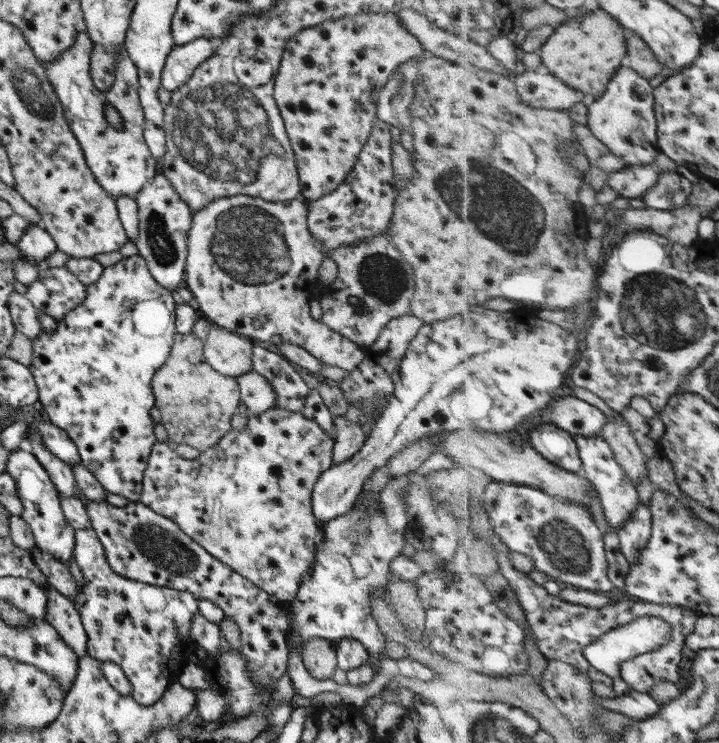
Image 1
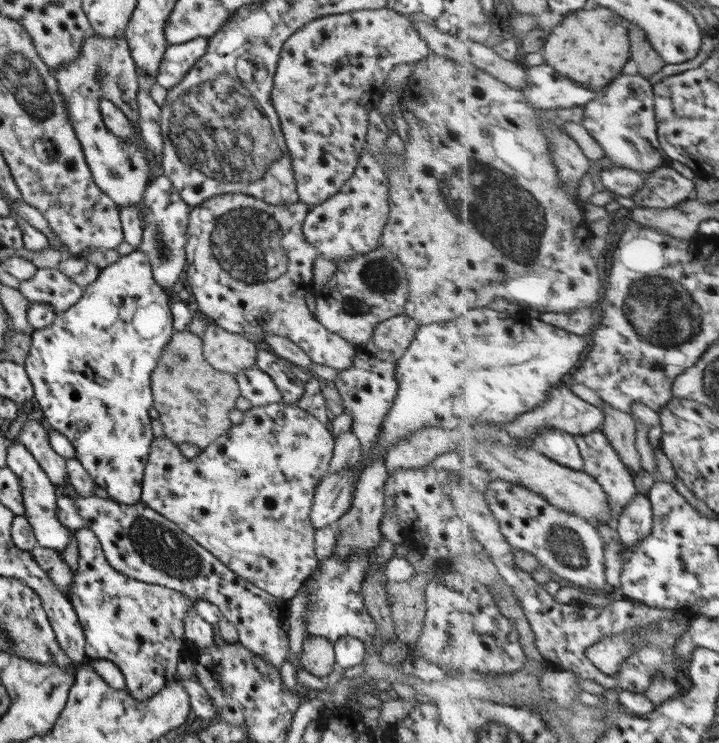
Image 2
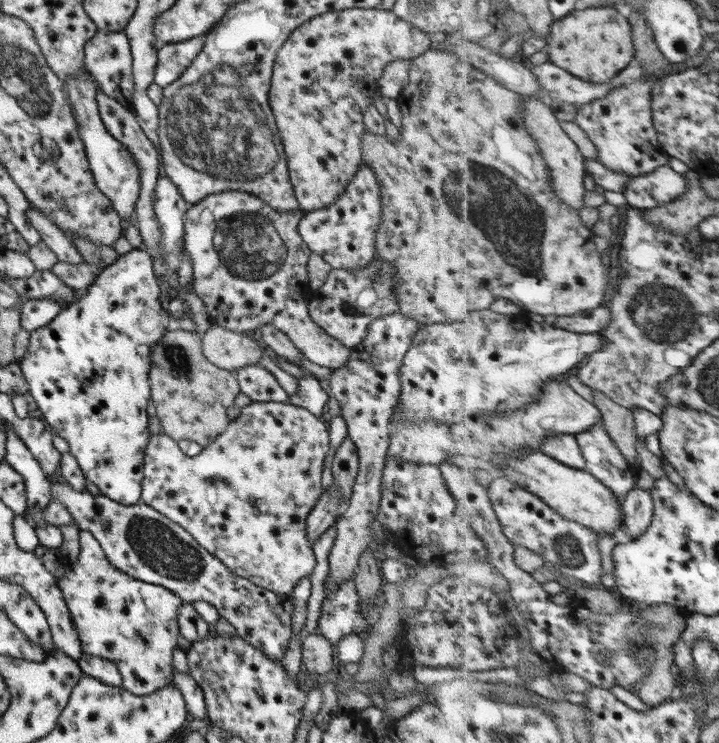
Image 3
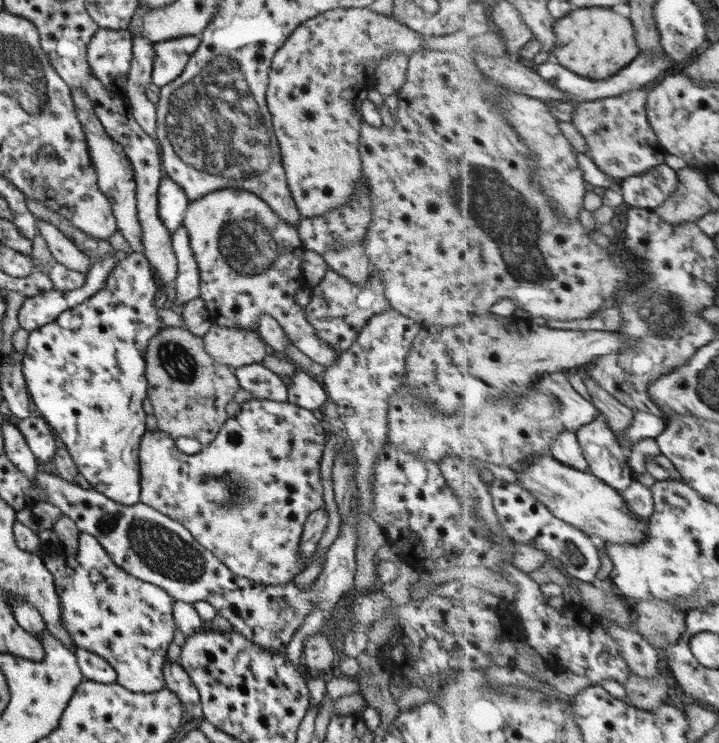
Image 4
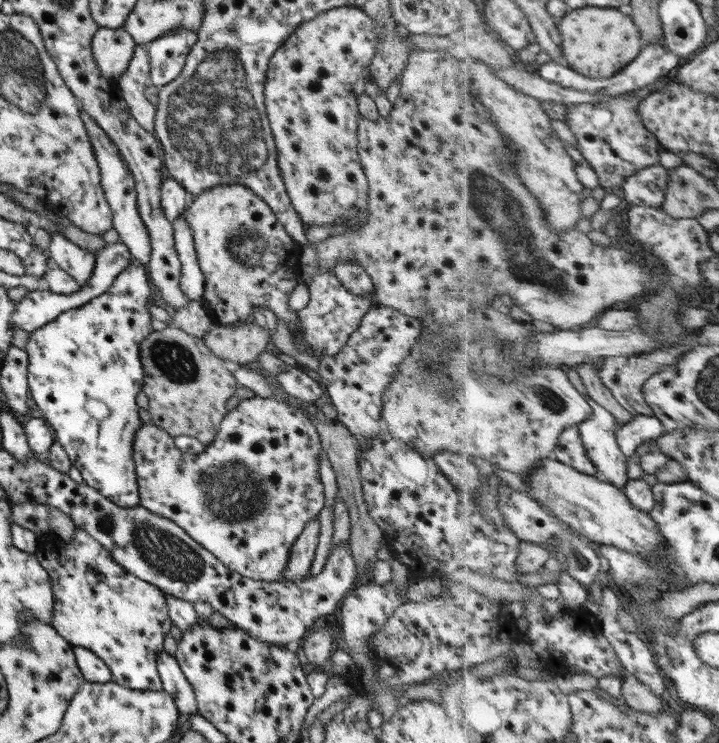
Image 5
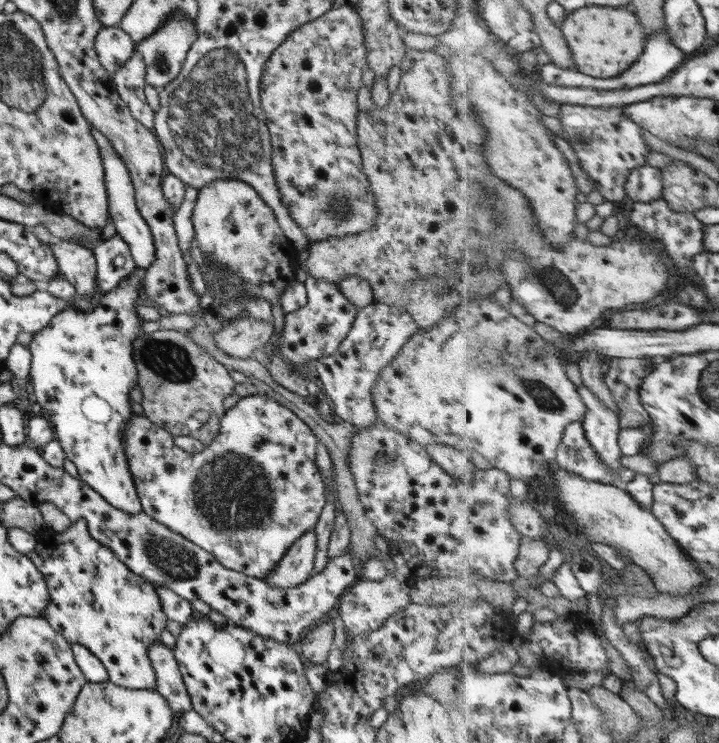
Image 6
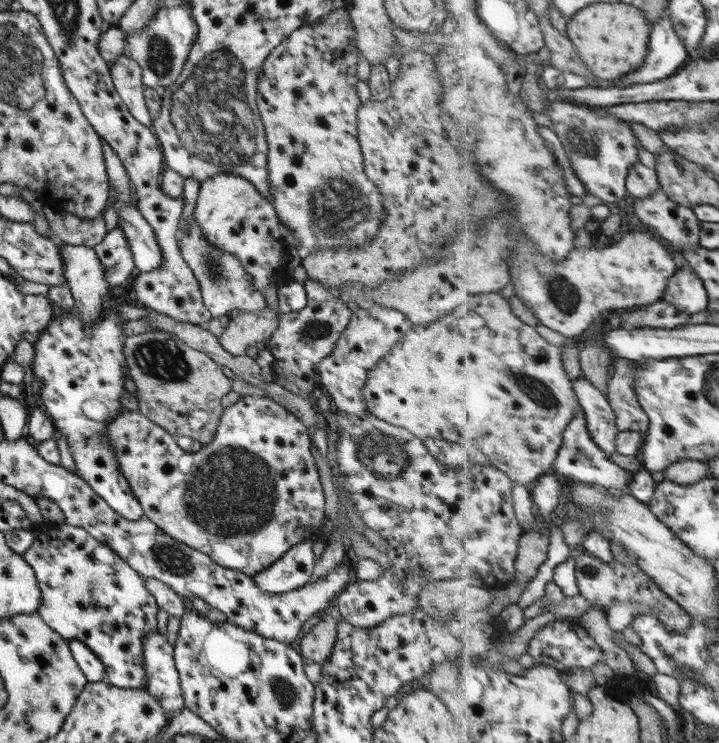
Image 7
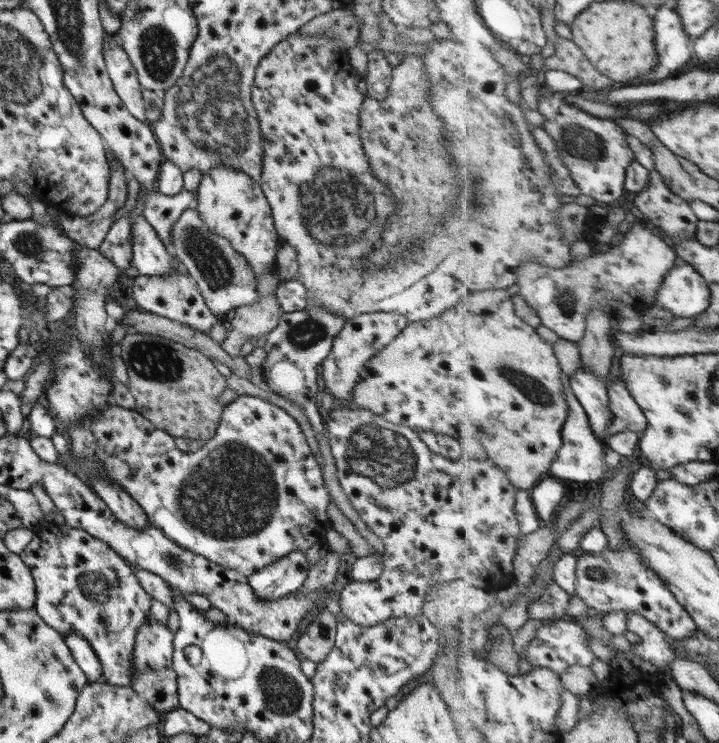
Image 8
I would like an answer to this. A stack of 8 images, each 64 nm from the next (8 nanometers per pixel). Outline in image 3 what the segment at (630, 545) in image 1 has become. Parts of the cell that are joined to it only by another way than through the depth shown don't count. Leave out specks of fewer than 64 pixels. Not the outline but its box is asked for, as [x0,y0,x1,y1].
[623,487,654,540]

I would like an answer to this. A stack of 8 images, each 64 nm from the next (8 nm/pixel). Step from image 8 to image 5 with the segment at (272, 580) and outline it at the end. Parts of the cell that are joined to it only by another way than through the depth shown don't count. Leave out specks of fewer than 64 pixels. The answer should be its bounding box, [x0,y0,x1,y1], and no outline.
[281,517,319,582]

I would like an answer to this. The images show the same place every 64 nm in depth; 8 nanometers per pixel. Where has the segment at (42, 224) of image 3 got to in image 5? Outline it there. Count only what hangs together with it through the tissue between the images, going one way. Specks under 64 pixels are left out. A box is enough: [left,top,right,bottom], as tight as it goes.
[49,233,94,288]

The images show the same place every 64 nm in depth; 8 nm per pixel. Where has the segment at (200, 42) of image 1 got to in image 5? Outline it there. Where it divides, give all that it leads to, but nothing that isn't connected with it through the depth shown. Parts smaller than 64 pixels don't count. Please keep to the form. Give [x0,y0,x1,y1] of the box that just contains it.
[144,28,196,88]

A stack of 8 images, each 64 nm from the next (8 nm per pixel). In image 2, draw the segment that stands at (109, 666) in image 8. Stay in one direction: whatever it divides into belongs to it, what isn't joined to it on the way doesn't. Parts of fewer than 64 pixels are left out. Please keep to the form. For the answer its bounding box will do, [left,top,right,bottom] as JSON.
[64,528,194,701]

